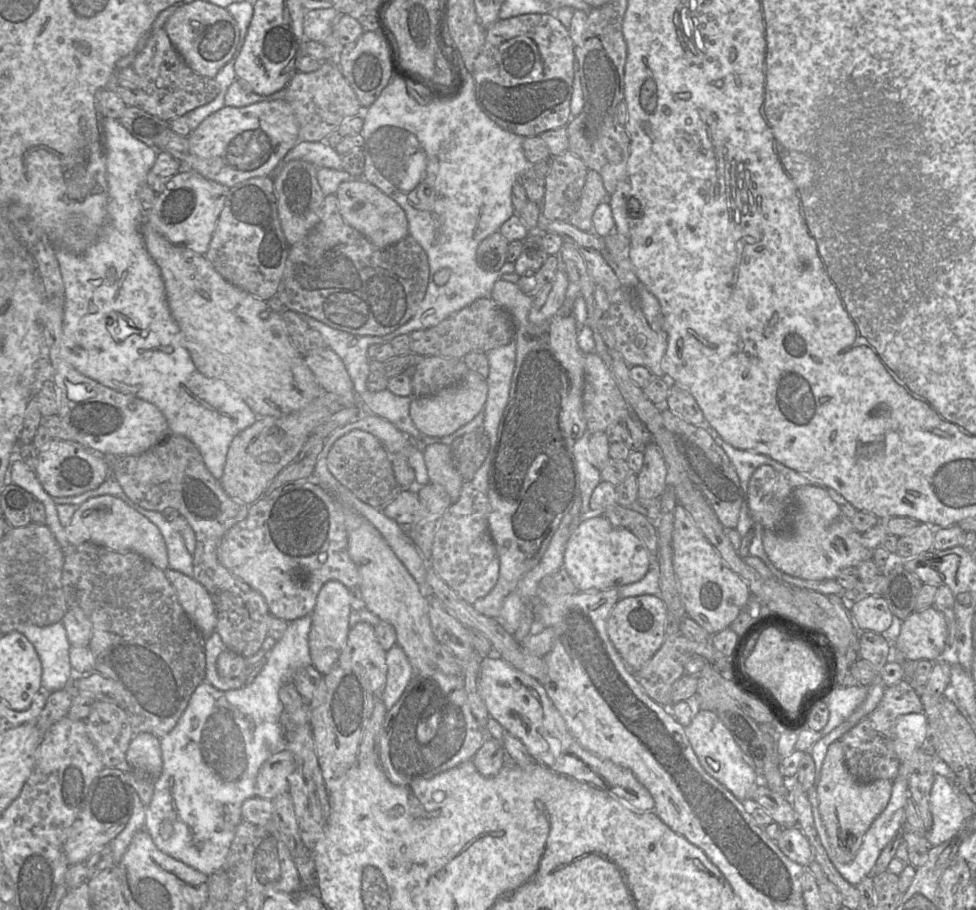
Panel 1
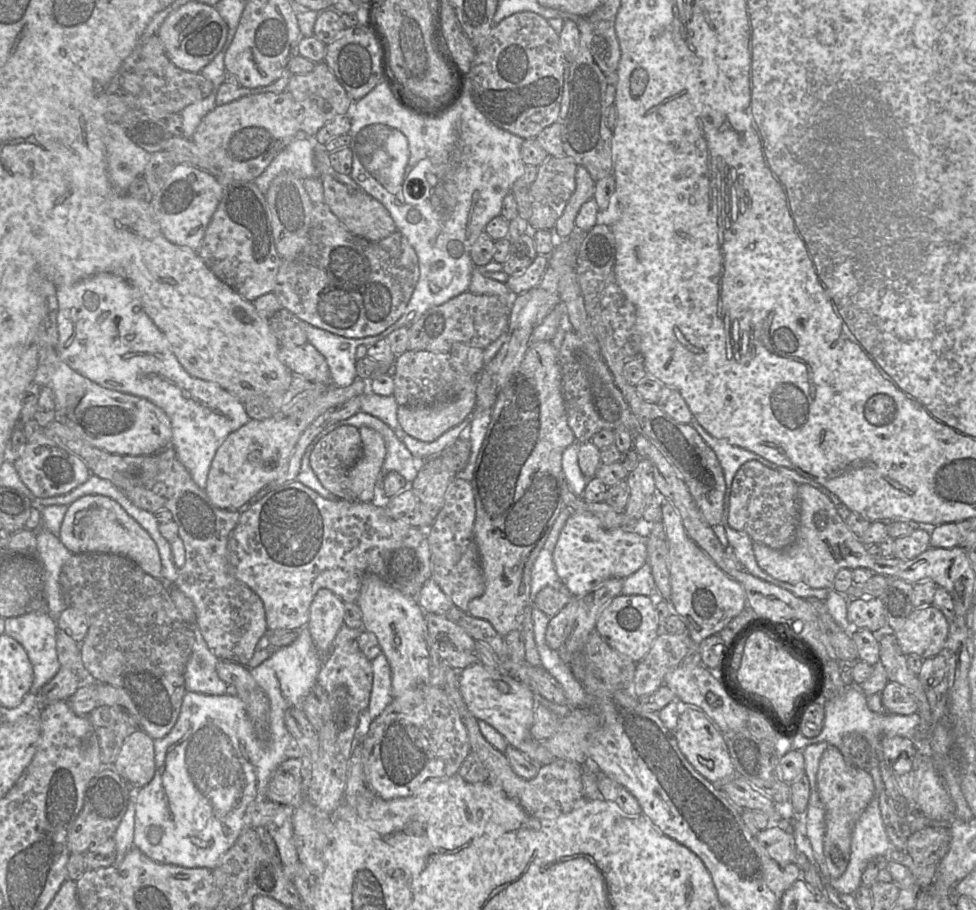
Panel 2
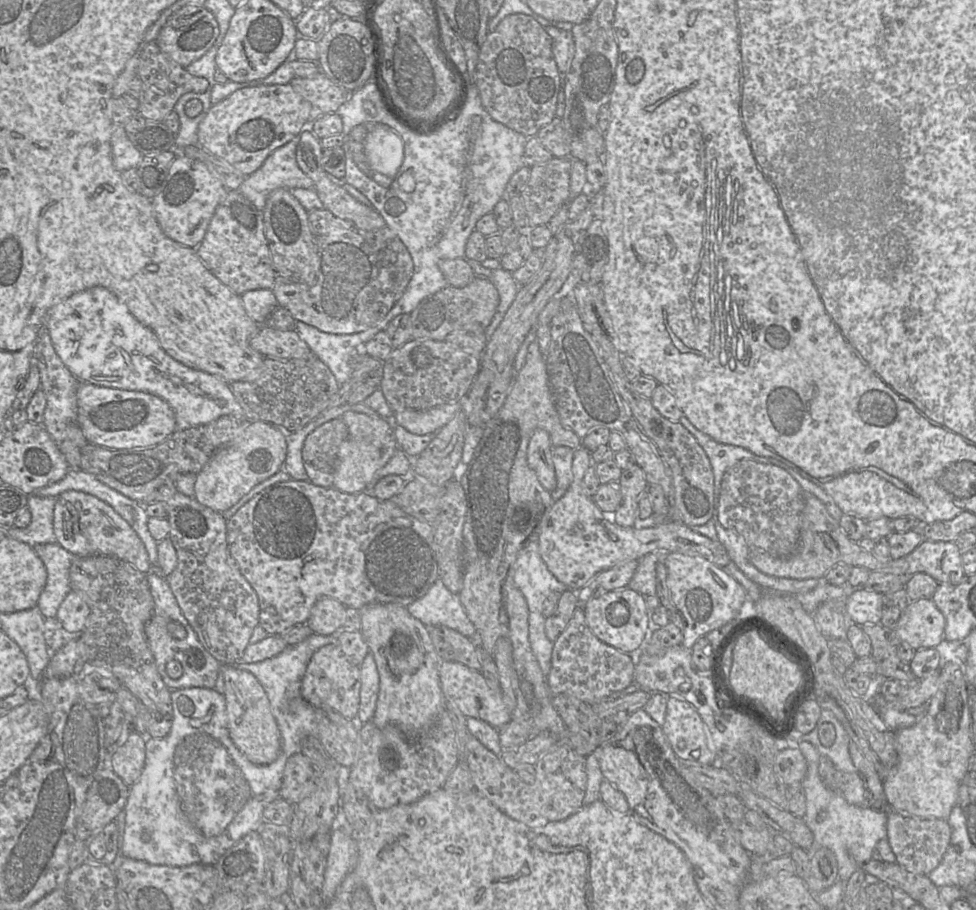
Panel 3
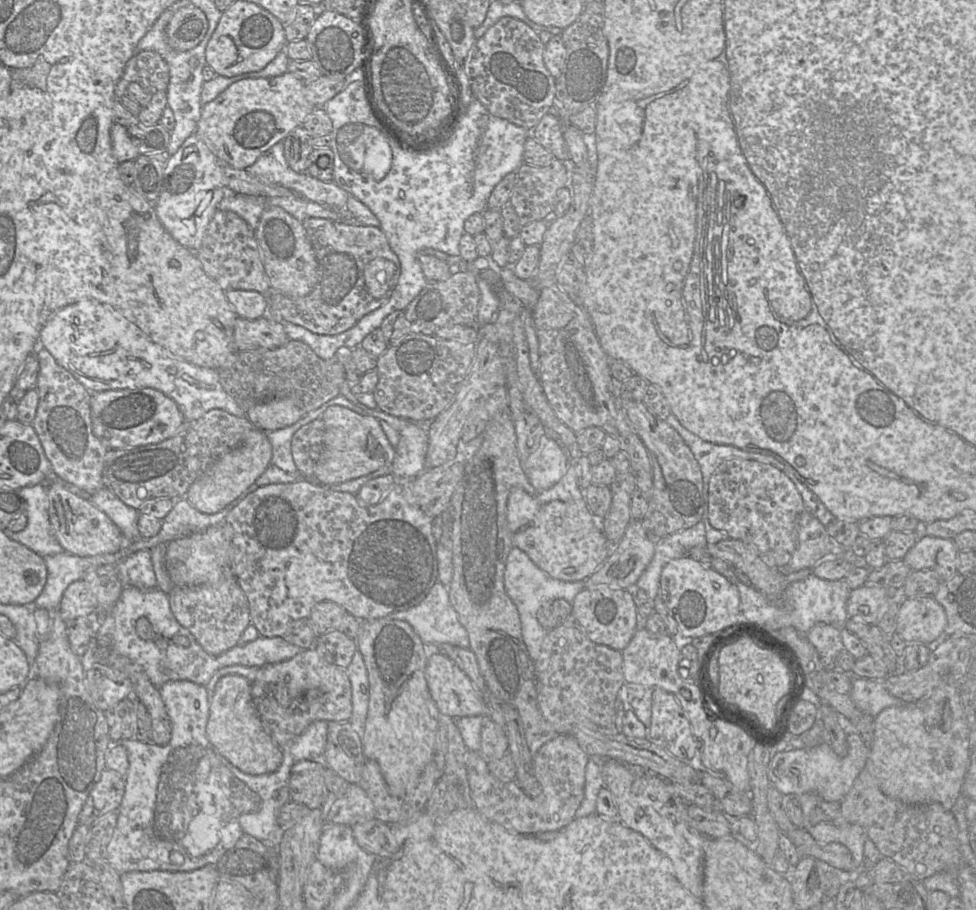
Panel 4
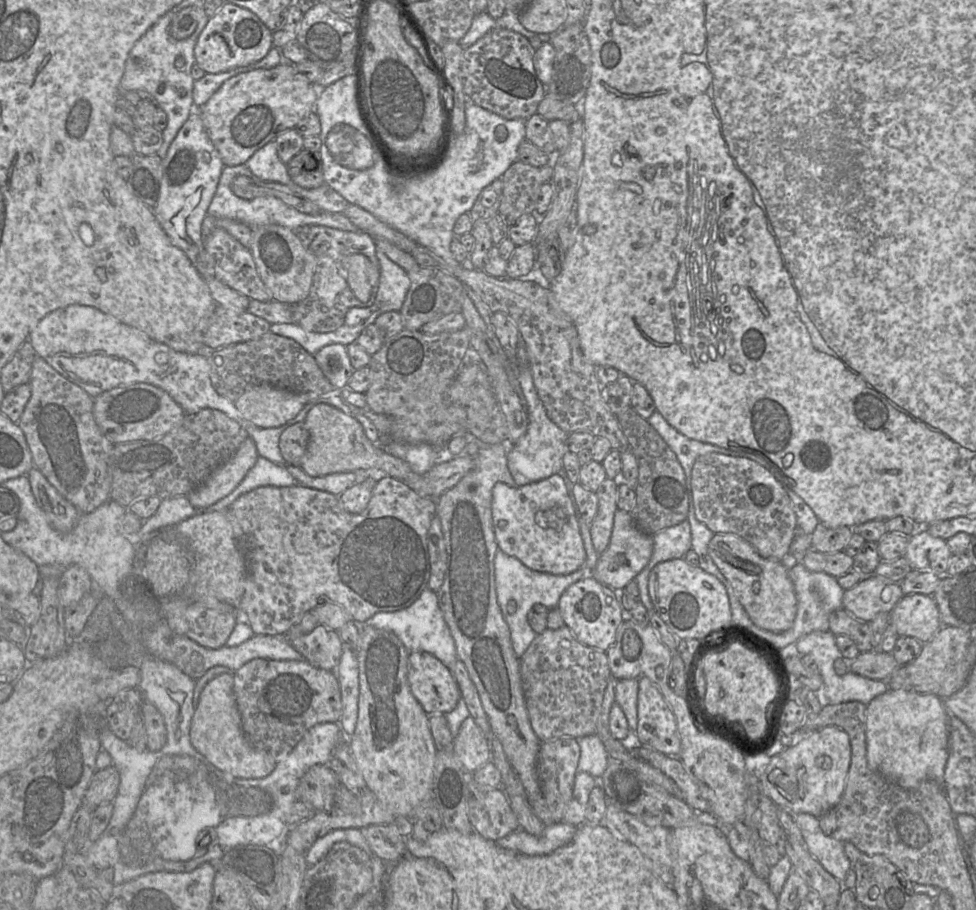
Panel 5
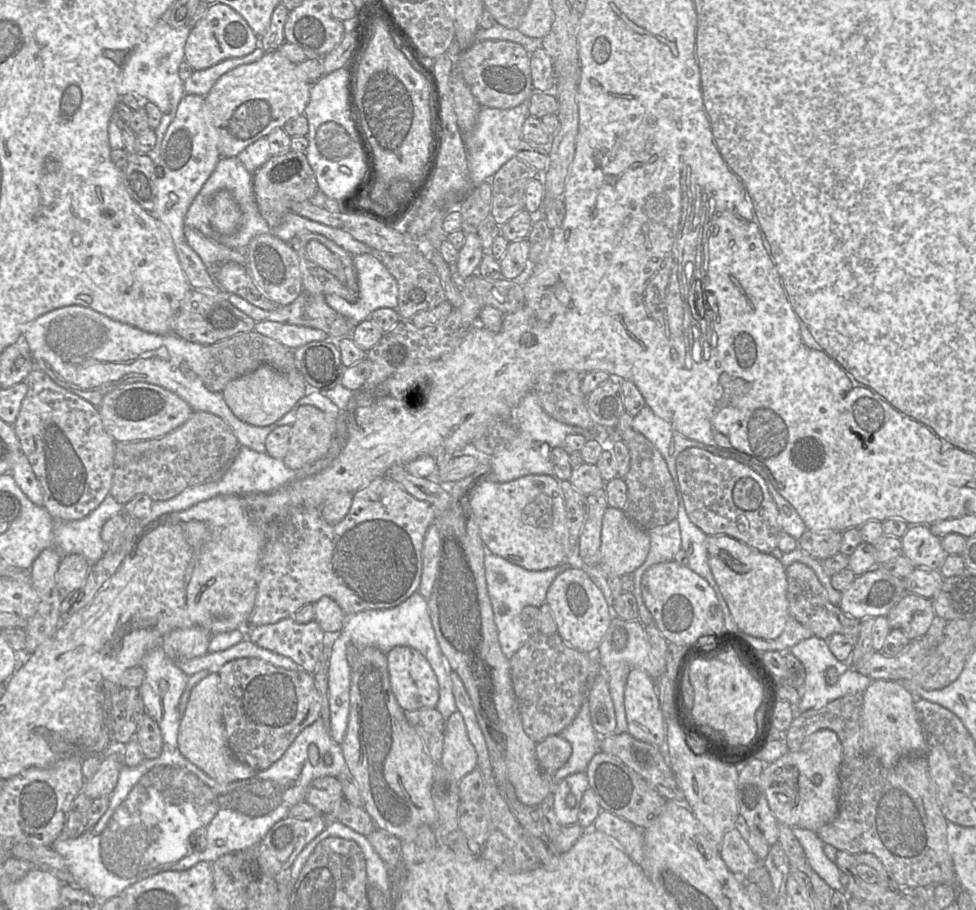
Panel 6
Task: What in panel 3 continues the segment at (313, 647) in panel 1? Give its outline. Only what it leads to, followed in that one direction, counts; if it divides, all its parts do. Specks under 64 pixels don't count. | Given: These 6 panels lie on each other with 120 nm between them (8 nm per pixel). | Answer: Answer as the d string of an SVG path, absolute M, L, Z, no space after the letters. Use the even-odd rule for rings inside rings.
M322 597L314 604L306 624L317 635L336 634L343 629L346 608L334 598Z

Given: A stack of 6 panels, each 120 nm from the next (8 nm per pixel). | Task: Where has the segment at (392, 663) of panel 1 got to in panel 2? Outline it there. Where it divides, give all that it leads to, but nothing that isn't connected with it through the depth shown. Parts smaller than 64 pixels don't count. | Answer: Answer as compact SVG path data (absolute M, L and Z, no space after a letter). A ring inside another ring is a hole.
M384 654L378 655L371 661L373 670L372 690L367 707L369 719L373 720L394 699L392 696L392 678L389 662Z

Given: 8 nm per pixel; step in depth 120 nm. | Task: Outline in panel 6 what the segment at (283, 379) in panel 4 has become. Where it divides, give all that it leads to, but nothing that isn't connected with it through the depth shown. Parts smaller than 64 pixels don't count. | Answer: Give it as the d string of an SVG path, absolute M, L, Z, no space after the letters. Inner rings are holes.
M242 332L210 345L210 359L203 374L203 383L211 392L222 392L232 380L255 371L262 365L269 365L278 372L297 372L294 350L280 342L257 332Z

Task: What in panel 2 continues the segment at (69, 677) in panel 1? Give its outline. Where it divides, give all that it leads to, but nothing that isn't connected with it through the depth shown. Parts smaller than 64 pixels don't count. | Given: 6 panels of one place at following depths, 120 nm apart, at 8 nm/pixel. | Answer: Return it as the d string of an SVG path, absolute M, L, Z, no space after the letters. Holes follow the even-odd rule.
M29 612L5 618L4 634L19 642L33 667L30 692L37 692L60 670L56 650L58 626L47 612Z

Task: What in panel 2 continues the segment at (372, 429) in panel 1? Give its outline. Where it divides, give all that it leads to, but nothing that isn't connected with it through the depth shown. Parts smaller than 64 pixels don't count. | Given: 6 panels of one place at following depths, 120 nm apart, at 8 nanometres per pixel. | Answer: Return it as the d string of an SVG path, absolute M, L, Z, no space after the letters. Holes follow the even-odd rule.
M361 410L348 419L326 426L315 438L315 442L325 436L328 431L331 432L342 425L352 425L356 428L367 427L374 429L382 435L385 441L387 454L376 483L376 494L379 485L381 485L386 475L391 471L399 473L408 482L412 482L416 478L420 469L420 460L413 457L411 452L402 442L401 436L398 436L395 431L393 431L379 418L364 413Z

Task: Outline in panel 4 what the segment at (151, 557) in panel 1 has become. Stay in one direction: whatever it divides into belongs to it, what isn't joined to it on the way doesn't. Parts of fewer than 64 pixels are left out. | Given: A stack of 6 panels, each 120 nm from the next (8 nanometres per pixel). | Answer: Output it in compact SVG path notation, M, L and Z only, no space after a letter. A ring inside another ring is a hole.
M54 483L46 488L48 516L53 534L65 552L88 557L121 551L125 537L119 527L89 500L81 498L62 485Z

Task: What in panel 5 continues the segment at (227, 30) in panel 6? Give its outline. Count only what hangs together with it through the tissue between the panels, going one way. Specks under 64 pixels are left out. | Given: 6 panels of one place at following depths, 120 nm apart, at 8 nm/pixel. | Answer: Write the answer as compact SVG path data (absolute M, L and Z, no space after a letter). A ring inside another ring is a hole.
M231 3L209 19L194 48L195 63L206 73L225 72L263 59L273 47L273 32L250 10Z

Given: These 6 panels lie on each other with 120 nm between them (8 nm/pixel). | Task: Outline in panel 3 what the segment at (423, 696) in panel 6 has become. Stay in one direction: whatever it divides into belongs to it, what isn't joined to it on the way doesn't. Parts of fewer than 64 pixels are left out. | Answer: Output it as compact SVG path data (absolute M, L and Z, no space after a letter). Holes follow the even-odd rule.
M451 661L439 665L441 689L446 703L454 703L466 718L482 720L499 730L512 720L504 702L501 687L491 687L481 672Z

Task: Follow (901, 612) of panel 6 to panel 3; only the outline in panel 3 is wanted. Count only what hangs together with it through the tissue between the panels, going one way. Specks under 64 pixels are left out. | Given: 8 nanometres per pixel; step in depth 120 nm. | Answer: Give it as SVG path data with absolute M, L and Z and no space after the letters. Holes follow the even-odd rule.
M932 599L908 604L893 631L896 640L907 642L914 650L935 648L944 640L945 617Z

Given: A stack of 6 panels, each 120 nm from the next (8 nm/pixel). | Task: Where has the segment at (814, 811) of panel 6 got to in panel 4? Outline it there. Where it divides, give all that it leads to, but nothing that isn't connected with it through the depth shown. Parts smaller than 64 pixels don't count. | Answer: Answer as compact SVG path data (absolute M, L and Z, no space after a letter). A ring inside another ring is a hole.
M839 713L838 723L847 733L848 752L844 757L838 756L827 743L812 748L776 753L768 765L770 784L783 795L800 796L805 793L815 793L827 802L841 802L866 766L869 746L856 732L851 722Z

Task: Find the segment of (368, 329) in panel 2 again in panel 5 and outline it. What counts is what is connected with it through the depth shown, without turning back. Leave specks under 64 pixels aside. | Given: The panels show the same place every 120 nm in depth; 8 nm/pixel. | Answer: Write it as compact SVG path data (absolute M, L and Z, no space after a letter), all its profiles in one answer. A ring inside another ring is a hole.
M305 225L294 230L302 245L316 258L316 266L308 296L302 301L290 305L294 323L309 332L328 333L340 328L349 309L370 307L375 294L367 302L356 298L347 284L347 272L341 265L343 258L360 254L376 262L376 243L369 233L344 231L328 226Z

